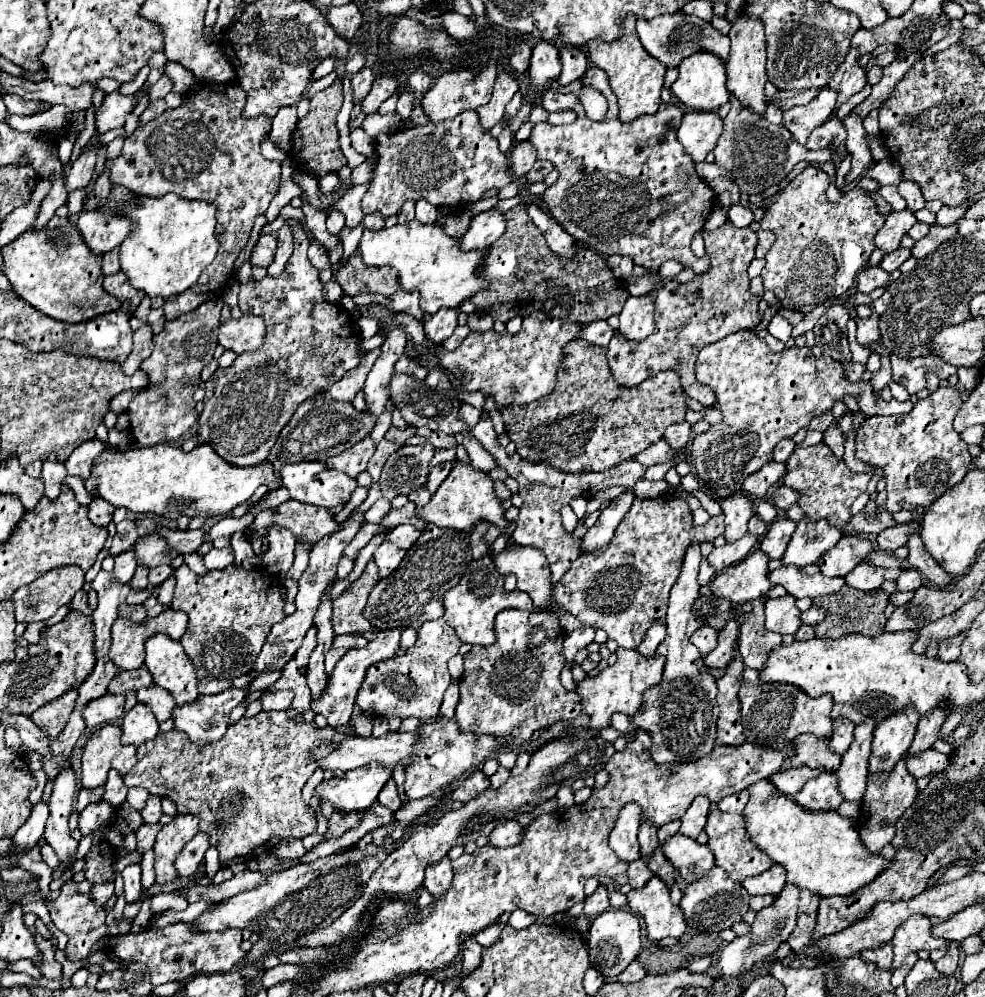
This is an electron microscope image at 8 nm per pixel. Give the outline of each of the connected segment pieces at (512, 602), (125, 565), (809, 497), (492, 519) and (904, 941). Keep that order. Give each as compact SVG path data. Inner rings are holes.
M488 556L478 558L476 562L468 564L468 570L462 574L460 582L446 592L444 596L444 620L456 630L458 638L466 644L482 644L488 646L494 642L494 616L504 608L526 608L538 610L532 602L526 602L526 594L520 590L506 592L502 586L500 572L494 568L494 562Z
M132 550L116 556L114 578L116 578L120 584L128 584L130 578L132 578L132 574L134 574L134 570L136 570L136 558L132 558Z
M820 442L816 446L794 450L786 462L786 468L788 470L784 476L784 484L802 492L802 498L798 504L804 510L806 518L810 522L826 520L830 526L836 526L838 530L850 520L852 502L866 490L866 486L870 482L870 474L850 472L842 460L834 458L832 450L824 442Z
M460 460L454 462L452 472L440 484L436 494L428 502L428 506L416 510L416 514L426 524L432 522L432 524L442 526L442 528L456 528L456 530L464 530L464 532L472 532L478 522L486 522L486 524L496 526L500 530L500 534L506 534L506 530L510 526L510 522L504 516L502 502L496 498L496 494L492 490L492 480L484 472L474 470L472 466L468 466Z
M912 916L908 918L894 936L894 962L892 968L900 968L904 958L910 952L918 952L918 950L936 950L942 946L948 946L948 940L944 938L934 938L930 934L932 928L932 920L928 916Z

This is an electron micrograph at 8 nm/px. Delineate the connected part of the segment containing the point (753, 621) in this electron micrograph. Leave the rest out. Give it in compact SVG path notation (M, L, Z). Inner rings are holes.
M752 600L750 604L742 606L740 612L746 614L738 642L740 654L748 668L760 670L770 652L782 644L782 636L764 630L764 600Z

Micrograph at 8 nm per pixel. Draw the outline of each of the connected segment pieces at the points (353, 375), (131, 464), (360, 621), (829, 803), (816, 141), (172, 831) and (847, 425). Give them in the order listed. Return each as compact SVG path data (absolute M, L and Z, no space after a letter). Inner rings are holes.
M380 348L370 350L368 356L364 358L364 362L360 362L360 366L356 366L354 370L350 370L340 382L336 382L336 384L328 390L330 396L332 396L334 400L338 400L338 402L352 402L354 396L362 390L364 380L366 380L366 376L368 376L368 370L370 370L370 366L376 362L378 356L380 356Z
M156 444L150 448L130 448L130 450L106 450L104 456L96 458L92 466L92 476L86 482L86 490L98 492L98 496L102 496L112 506L122 506L132 512L164 516L166 520L178 520L178 516L196 518L196 516L228 514L232 508L250 500L254 490L260 486L268 486L268 490L276 490L282 486L280 476L274 472L274 466L268 460L256 466L236 466L226 462L222 456L218 456L208 444L200 444L190 452L184 452L182 448L172 444Z
M374 560L368 562L366 570L358 578L360 582L346 588L332 606L332 628L334 634L360 634L364 630L374 632L376 628L364 618L364 606L372 586L378 582L378 570Z
M822 772L820 776L808 780L798 794L786 797L796 800L806 810L836 810L844 802L836 790L834 772Z
M836 110L830 114L830 118L820 124L818 128L814 128L814 132L810 134L808 142L806 142L808 150L824 150L824 148L832 148L834 150L834 166L838 168L840 162L846 156L846 128L842 124L842 120L836 116Z
M176 814L170 824L166 824L156 836L154 856L156 856L156 884L174 882L180 874L174 868L176 856L198 834L198 818L194 814Z
M848 410L840 420L836 420L836 424L840 426L840 430L842 430L844 438L848 438L848 434L852 434L852 432L854 432L854 428L852 428L852 426L854 426L854 416L856 416L856 414L862 414L862 416L864 416L864 420L868 418L864 412L852 412L852 410Z

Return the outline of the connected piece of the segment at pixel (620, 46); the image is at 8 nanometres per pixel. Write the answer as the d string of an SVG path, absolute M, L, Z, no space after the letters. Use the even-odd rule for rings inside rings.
M628 14L624 20L624 36L612 44L600 42L600 40L592 40L586 44L590 60L594 66L602 68L608 78L610 78L610 86L612 92L618 98L618 106L620 106L620 118L622 122L632 122L634 118L642 116L642 114L654 114L658 110L660 104L660 88L664 86L664 72L666 66L662 62L658 62L656 58L652 58L640 44L636 30L634 30L636 18L634 14Z

